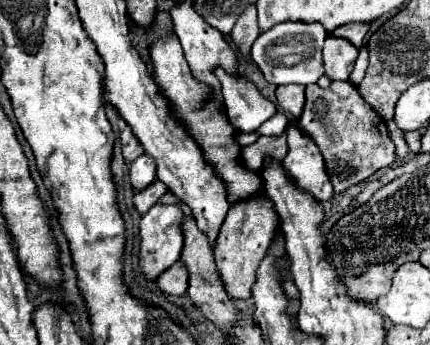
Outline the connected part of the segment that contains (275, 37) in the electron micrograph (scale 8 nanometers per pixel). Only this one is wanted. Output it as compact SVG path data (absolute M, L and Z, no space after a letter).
M287 21L263 31L251 47L251 57L259 65L265 79L273 85L311 85L323 75L321 49L327 39L327 31L319 23Z

